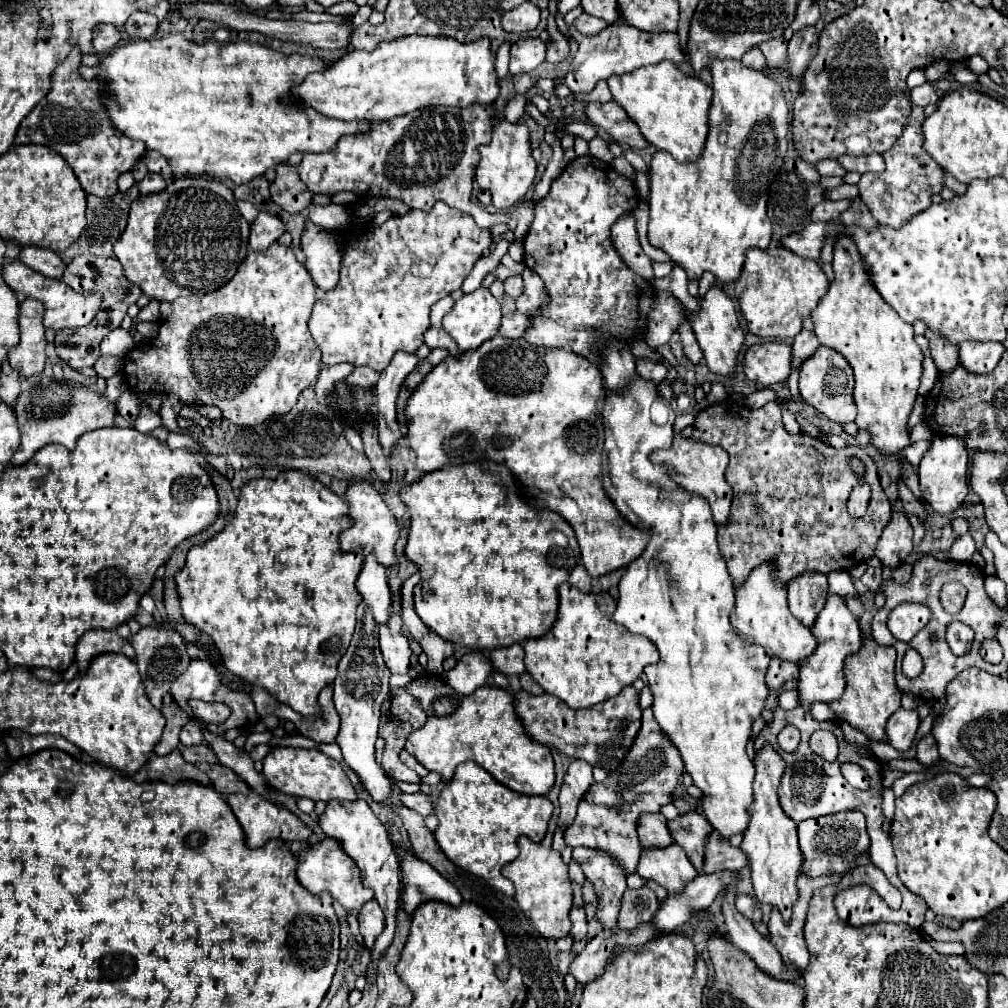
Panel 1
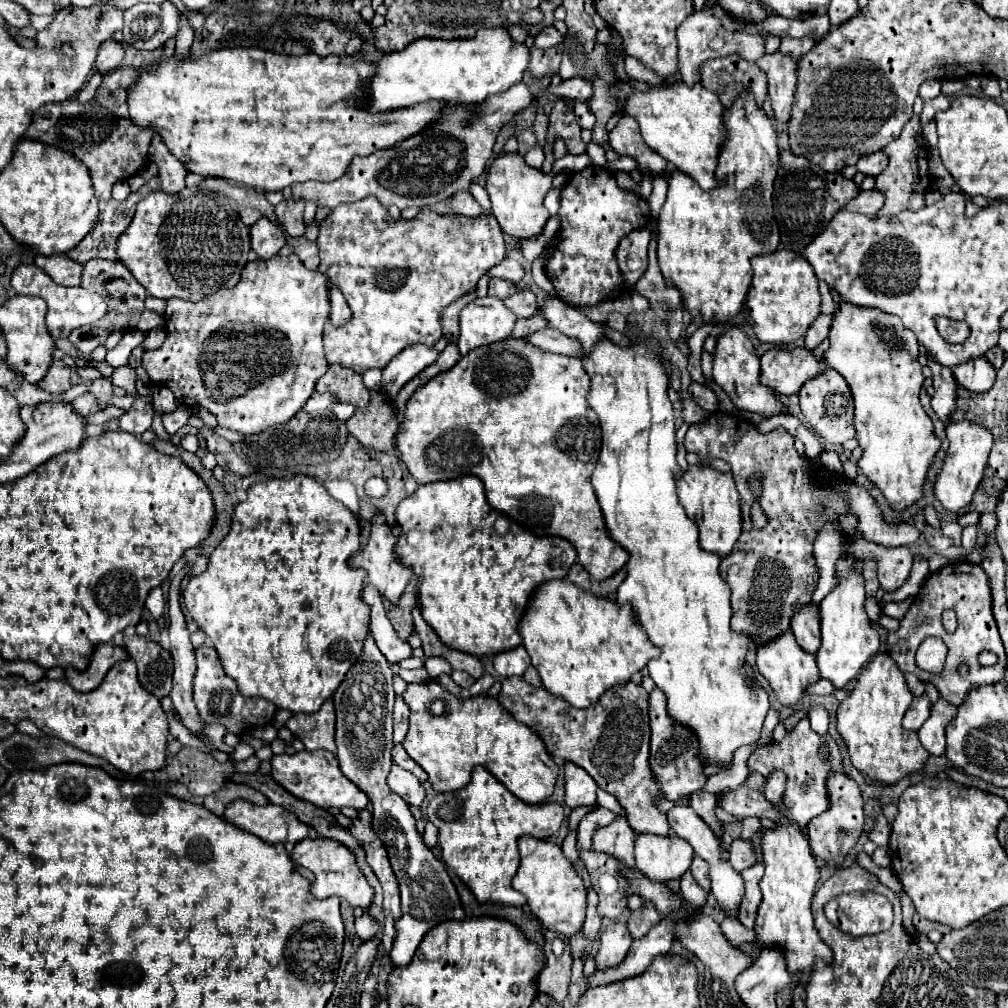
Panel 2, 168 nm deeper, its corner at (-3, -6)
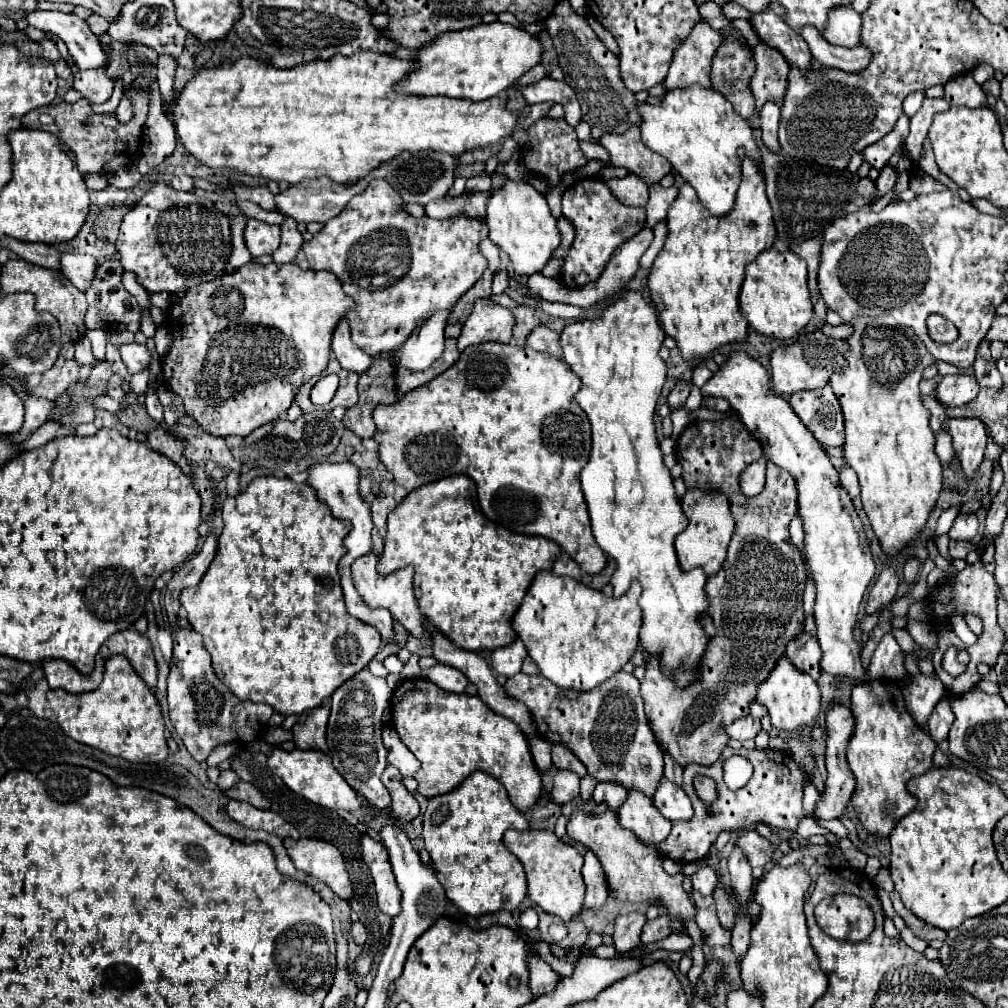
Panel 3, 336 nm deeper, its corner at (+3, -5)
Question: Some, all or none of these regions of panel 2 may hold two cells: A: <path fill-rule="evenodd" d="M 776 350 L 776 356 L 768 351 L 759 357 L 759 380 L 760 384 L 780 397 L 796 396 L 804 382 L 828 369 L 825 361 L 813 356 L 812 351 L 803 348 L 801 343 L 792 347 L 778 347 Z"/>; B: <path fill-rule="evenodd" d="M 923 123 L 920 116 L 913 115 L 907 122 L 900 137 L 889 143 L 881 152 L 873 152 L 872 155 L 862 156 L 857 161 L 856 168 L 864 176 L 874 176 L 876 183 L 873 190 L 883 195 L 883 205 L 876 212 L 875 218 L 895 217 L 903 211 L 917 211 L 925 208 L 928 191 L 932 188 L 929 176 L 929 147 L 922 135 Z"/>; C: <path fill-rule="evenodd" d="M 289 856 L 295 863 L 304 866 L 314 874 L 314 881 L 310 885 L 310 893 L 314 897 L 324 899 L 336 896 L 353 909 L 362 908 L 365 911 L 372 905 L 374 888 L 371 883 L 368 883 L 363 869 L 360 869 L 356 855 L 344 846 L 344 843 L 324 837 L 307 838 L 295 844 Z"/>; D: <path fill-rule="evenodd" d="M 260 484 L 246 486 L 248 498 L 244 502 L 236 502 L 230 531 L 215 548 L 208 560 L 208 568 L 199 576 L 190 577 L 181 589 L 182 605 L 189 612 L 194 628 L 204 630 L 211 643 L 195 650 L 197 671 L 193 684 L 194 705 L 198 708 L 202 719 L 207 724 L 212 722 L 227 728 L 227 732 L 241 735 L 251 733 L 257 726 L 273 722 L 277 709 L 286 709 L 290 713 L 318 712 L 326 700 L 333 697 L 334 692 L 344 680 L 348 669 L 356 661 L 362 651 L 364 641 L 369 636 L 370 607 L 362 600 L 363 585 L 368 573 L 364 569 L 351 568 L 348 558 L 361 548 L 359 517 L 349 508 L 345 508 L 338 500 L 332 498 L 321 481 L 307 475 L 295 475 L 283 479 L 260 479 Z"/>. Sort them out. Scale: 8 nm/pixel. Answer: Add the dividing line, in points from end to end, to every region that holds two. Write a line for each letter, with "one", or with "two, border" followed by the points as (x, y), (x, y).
A: one
B: two, border (883, 150), (888, 161), (886, 166), (875, 177)
C: one
D: two, border (210, 643), (217, 652), (223, 671), (241, 692), (268, 699), (277, 708)

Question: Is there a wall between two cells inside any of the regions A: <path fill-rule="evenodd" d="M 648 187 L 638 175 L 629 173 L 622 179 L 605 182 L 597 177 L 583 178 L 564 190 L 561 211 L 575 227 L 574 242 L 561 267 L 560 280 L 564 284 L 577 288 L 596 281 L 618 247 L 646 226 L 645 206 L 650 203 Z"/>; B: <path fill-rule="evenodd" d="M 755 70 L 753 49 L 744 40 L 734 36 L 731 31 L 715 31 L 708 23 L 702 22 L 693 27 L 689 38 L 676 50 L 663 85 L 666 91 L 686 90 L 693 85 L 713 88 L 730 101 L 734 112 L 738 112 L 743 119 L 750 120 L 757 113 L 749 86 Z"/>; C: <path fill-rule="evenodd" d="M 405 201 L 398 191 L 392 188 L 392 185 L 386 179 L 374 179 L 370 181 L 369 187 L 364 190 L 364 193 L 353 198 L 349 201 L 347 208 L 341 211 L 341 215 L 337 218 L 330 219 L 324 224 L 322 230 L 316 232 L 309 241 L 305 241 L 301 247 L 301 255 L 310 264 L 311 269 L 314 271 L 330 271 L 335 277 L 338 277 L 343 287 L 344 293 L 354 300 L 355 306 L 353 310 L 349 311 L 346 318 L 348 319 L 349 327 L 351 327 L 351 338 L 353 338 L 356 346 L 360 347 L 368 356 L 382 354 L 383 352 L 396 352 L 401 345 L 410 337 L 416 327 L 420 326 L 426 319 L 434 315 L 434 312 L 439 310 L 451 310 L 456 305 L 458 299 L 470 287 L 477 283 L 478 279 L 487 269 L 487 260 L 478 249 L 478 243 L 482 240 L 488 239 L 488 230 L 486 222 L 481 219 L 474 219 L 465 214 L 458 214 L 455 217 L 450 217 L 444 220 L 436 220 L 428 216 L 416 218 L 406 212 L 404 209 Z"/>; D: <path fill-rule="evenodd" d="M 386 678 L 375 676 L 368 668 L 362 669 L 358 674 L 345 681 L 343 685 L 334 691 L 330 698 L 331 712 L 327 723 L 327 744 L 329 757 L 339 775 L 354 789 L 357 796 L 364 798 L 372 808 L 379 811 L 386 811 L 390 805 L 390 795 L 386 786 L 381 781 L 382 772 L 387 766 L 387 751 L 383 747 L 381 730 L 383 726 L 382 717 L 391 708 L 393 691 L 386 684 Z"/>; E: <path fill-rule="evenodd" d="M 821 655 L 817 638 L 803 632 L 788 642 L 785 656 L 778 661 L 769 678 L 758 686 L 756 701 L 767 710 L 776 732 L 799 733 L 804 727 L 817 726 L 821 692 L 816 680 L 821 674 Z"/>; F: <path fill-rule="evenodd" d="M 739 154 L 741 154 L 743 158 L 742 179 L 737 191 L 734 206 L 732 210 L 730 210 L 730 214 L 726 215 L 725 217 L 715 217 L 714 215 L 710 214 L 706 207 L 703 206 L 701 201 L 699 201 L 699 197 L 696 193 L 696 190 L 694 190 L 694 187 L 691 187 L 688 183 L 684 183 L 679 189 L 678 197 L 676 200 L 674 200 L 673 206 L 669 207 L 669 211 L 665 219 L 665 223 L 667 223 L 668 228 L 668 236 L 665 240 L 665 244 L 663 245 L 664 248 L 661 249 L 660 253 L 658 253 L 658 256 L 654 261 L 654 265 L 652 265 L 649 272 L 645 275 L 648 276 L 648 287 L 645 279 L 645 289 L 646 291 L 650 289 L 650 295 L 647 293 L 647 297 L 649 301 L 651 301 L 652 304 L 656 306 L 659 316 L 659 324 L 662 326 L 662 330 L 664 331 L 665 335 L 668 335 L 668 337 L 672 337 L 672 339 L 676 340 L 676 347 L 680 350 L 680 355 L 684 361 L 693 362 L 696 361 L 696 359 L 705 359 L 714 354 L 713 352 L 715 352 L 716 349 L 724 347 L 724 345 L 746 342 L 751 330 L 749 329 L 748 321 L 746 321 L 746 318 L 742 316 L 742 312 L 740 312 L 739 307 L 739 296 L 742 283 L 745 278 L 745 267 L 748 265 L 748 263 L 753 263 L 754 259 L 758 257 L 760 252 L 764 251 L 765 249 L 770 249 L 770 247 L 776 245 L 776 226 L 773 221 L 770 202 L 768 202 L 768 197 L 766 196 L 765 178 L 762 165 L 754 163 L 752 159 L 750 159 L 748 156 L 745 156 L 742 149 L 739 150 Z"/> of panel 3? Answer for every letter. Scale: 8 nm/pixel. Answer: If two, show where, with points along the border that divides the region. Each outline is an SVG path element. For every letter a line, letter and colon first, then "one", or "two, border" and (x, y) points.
A: two, border (605, 181), (609, 190), (621, 202), (630, 206), (644, 208)
B: two, border (720, 31), (721, 42), (710, 64), (711, 87)
C: one
D: one
E: two, border (784, 657), (802, 673), (815, 680)
F: one

